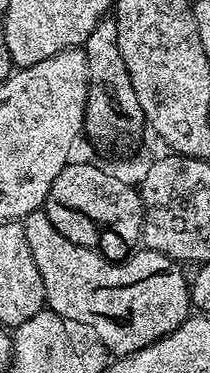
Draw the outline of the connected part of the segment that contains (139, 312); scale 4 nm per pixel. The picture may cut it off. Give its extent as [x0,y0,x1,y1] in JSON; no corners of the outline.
[21,210,192,357]

